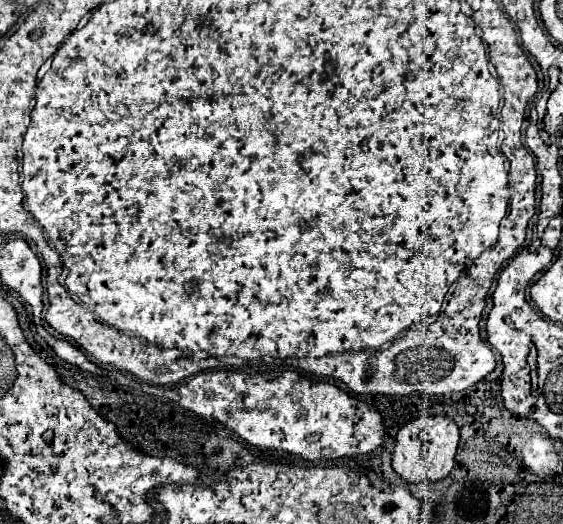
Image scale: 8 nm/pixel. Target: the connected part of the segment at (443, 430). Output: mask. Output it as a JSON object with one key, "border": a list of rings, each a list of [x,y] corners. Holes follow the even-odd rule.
{"border":[[[435,415],[435,417],[421,417],[415,421],[409,421],[405,427],[401,427],[401,431],[395,437],[395,449],[393,449],[393,457],[391,457],[393,471],[409,483],[441,481],[451,473],[451,469],[455,465],[457,445],[459,445],[459,427],[453,419]],[[419,429],[427,429],[427,433],[429,433],[427,443],[421,443],[417,439]]]}

